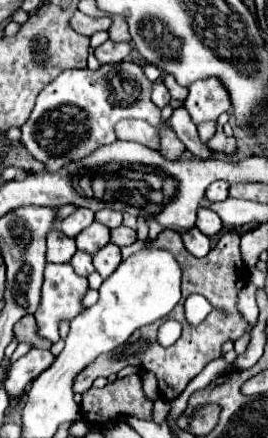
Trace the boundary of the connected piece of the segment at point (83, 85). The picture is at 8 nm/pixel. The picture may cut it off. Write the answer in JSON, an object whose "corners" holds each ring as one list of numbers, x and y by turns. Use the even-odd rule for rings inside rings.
{"corners":[[131,62,121,64,103,64,97,72,85,68,85,70,65,70,59,78,55,78,51,84,47,84,41,94,37,96,37,104,27,120,27,124,21,126,21,142,29,150,33,158,43,162,47,170,59,170,63,164,81,160,87,156,87,152,93,152,95,148,103,144,115,142,115,124,123,118,141,118,149,124,155,124,161,130,161,154,169,160,177,160,181,152,185,150,183,142,177,138,177,134,161,124,161,110,151,104,151,84,143,68],[117,76,127,82,135,82,139,94,135,98,119,98,115,94,115,88,111,84,111,78]]}

